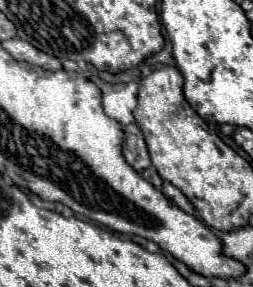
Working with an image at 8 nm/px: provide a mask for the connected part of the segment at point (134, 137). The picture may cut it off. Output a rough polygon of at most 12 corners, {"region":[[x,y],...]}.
{"region":[[137,123],[125,127],[123,155],[135,169],[147,169],[151,157]]}

